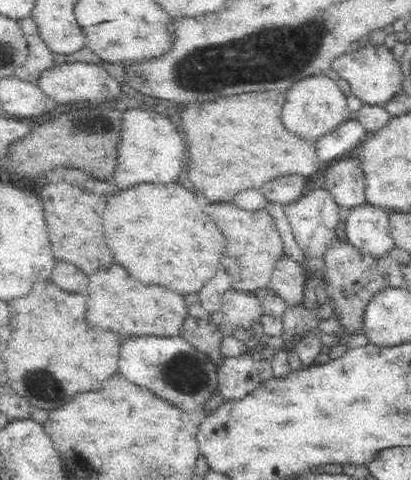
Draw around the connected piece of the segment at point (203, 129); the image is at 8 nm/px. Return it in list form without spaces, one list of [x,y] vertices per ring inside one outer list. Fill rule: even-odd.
[[[259,91],[259,93],[239,93],[239,95],[229,95],[229,97],[219,97],[215,101],[195,101],[187,105],[181,113],[183,127],[185,127],[185,137],[189,145],[189,179],[197,189],[201,189],[209,201],[229,201],[237,191],[249,189],[249,187],[263,187],[263,183],[281,177],[281,175],[297,175],[306,179],[315,177],[313,173],[321,173],[323,163],[318,156],[318,146],[309,143],[296,133],[291,133],[290,129],[285,129],[281,123],[281,111],[285,105],[285,91]]]

